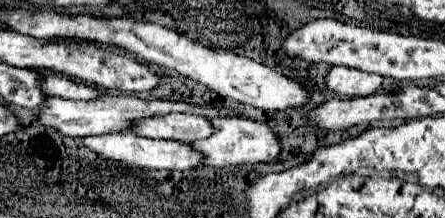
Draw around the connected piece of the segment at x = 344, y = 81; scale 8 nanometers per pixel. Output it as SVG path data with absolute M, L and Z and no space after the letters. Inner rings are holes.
M331 67L325 85L341 97L365 97L375 93L383 83L381 75L369 75L349 67Z

